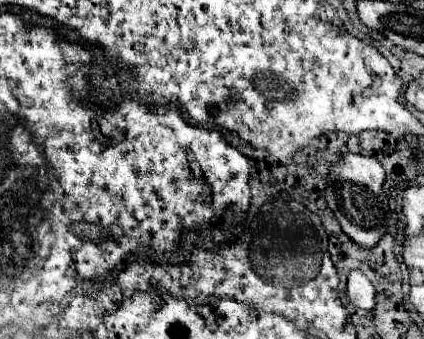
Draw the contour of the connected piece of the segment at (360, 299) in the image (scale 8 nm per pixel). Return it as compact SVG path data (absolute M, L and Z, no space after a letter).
M350 271L348 285L346 285L346 297L348 301L358 309L374 309L376 305L376 291L374 285L368 281L368 277L360 271Z

